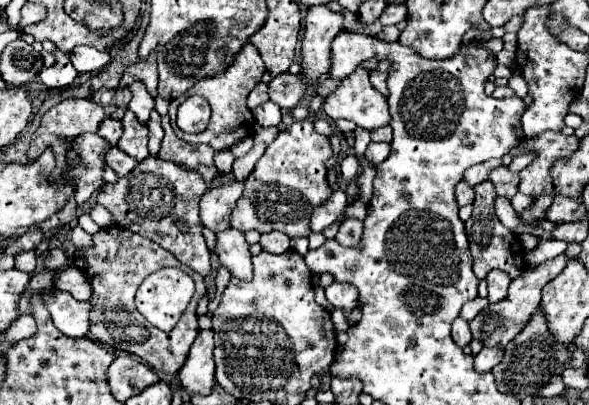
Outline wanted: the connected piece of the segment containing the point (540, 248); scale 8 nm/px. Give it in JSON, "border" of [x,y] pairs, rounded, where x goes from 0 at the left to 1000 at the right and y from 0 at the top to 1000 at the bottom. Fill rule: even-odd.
{"border":[[[915,588],[915,602],[912,602],[912,617],[898,622],[895,627],[895,642],[898,642],[898,657],[912,657],[932,637],[942,637],[946,627],[956,627],[963,612],[959,598],[949,598],[949,593],[925,593],[925,588]]]}

